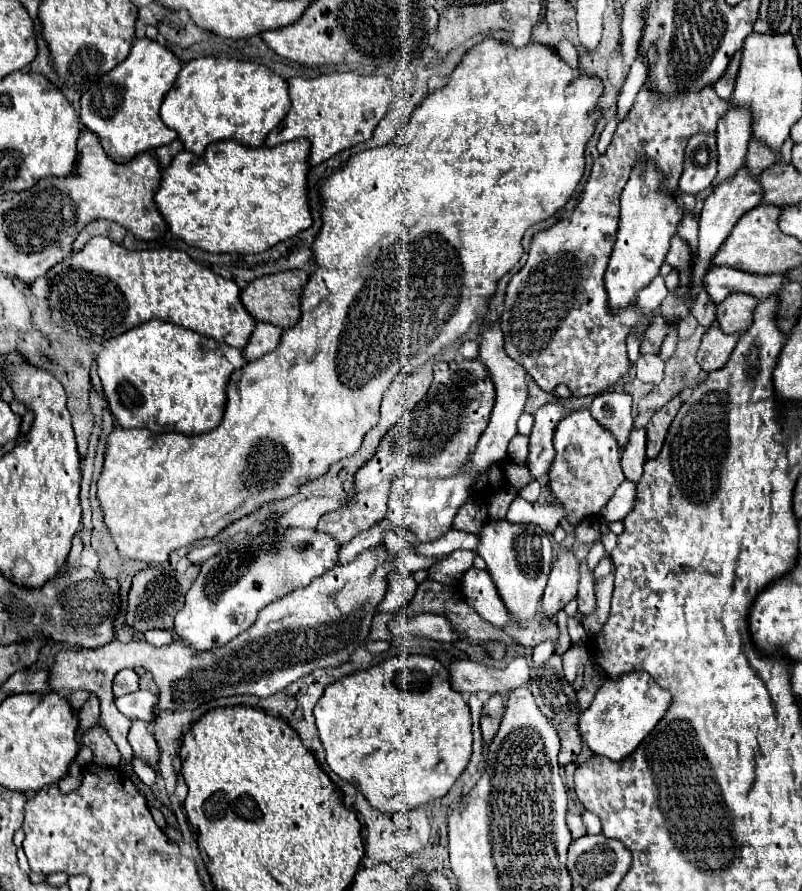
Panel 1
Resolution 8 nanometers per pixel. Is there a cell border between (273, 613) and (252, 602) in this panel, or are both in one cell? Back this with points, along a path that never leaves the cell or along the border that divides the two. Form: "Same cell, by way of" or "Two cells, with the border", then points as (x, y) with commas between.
Two cells, with the border (235, 638), (252, 626), (260, 610), (263, 610), (268, 604), (283, 598), (286, 594), (303, 587)

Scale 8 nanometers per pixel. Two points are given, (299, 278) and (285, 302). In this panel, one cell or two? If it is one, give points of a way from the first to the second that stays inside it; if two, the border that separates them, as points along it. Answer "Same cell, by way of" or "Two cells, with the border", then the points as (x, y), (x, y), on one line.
Same cell, by way of (291, 291)

